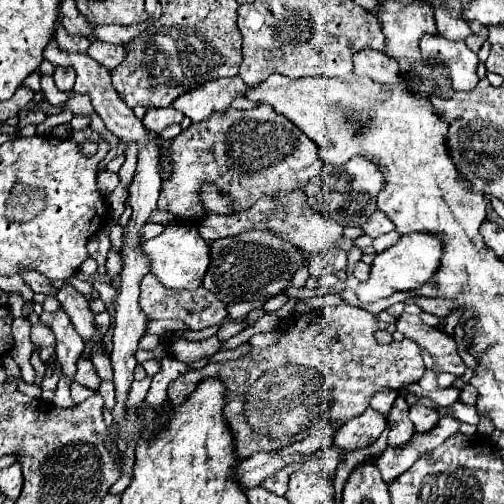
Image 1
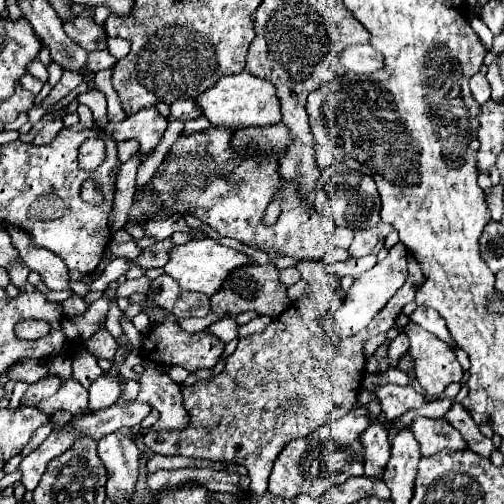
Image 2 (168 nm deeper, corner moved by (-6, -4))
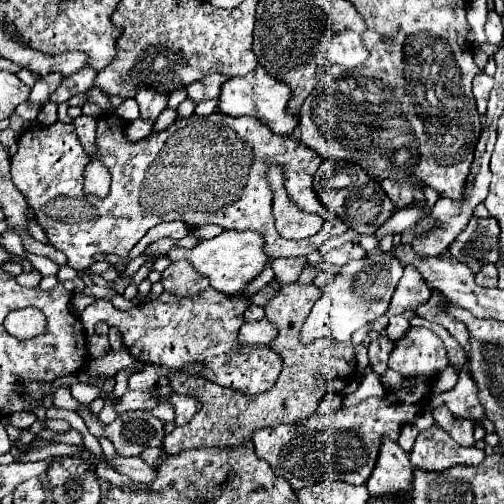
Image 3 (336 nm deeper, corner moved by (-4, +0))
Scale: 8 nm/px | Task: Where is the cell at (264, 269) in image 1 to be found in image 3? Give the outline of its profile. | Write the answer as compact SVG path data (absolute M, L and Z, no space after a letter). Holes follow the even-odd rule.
M205 289L197 299L175 299L175 295L161 295L155 301L137 305L129 311L119 311L107 299L97 299L79 315L87 337L95 333L95 325L105 321L121 329L127 351L143 361L161 367L183 367L187 363L203 361L207 365L205 379L233 387L237 391L257 395L273 387L281 371L281 357L265 345L243 347L237 343L237 333L243 323L243 311L249 307L251 297L247 293L225 295L213 289Z

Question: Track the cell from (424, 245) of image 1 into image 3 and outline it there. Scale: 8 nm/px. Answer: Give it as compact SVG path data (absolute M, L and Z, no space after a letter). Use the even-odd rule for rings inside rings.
M377 251L373 255L367 255L361 261L351 261L343 265L341 273L333 277L323 289L321 297L313 305L309 317L303 323L301 329L301 341L311 343L319 337L329 337L333 341L349 341L351 335L367 325L369 321L377 319L387 311L387 305L391 301L391 295L403 275L403 265L393 253Z

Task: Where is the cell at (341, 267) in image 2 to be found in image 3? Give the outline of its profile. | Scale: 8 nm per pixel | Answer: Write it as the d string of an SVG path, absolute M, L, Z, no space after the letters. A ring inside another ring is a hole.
M423 189L423 195L425 195L423 203L415 203L415 205L409 205L409 207L397 211L397 215L393 215L393 219L389 219L389 223L385 223L383 227L379 227L379 231L375 231L375 237L383 239L385 235L403 233L405 229L415 225L425 215L425 211L431 209L435 205L435 201L437 201L437 193L435 191Z

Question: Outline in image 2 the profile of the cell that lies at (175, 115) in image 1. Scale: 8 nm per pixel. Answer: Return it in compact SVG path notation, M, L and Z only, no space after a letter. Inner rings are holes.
M185 99L185 101L175 101L171 105L171 115L169 115L169 121L177 119L177 121L189 121L189 119L195 119L199 117L201 111L199 107L195 107L195 99Z

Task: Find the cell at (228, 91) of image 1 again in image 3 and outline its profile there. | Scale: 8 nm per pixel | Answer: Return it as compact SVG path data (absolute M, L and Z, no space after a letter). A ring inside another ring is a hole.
M257 65L251 73L243 77L231 77L221 85L221 95L219 95L219 105L215 111L231 115L231 117L241 117L241 115L251 115L257 117L263 125L267 125L273 133L277 135L291 135L297 119L287 115L287 99L291 91L285 83L273 79L261 65Z

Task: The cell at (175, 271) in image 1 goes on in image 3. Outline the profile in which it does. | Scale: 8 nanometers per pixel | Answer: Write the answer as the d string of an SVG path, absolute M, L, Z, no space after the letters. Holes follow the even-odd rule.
M223 231L213 239L201 239L193 249L171 249L167 255L171 261L187 261L195 271L211 281L211 287L221 293L239 293L249 281L253 281L265 267L267 255L263 251L263 237L255 231Z

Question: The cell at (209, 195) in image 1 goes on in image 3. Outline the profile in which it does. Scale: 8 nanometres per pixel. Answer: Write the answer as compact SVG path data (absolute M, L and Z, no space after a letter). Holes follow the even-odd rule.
M211 113L209 117L185 117L177 119L173 125L169 125L159 135L149 135L137 143L129 143L123 137L123 121L117 115L103 115L99 117L99 129L96 130L95 159L99 159L111 173L111 191L105 199L97 199L93 195L83 193L83 169L93 159L81 145L75 125L73 123L53 123L49 127L31 127L19 137L19 149L11 157L11 177L13 185L25 195L29 207L35 213L37 223L45 231L49 243L63 251L69 259L69 267L83 271L93 263L93 255L97 253L115 253L121 257L117 263L117 269L121 271L127 263L129 251L137 245L137 241L147 233L147 229L155 227L163 221L185 221L189 227L213 223L223 229L231 231L257 231L265 239L265 253L273 259L277 257L299 257L309 255L311 251L317 251L323 241L327 241L333 235L341 235L347 231L347 225L327 211L323 203L313 193L313 173L317 171L321 159L309 151L299 141L293 141L283 135L275 135L265 127L259 119L253 117L227 117L221 113ZM271 165L283 165L283 177L285 177L285 189L289 199L305 213L321 215L323 227L313 237L301 239L301 241L287 241L283 239L277 229L275 221L271 219L271 199L273 191L267 181L267 173Z

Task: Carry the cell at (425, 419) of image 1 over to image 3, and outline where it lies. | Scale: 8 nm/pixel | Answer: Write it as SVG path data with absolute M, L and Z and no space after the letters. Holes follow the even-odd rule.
M433 425L417 435L417 441L409 453L409 461L425 471L445 471L453 465L479 465L485 459L485 451L477 447L461 447L451 435Z

